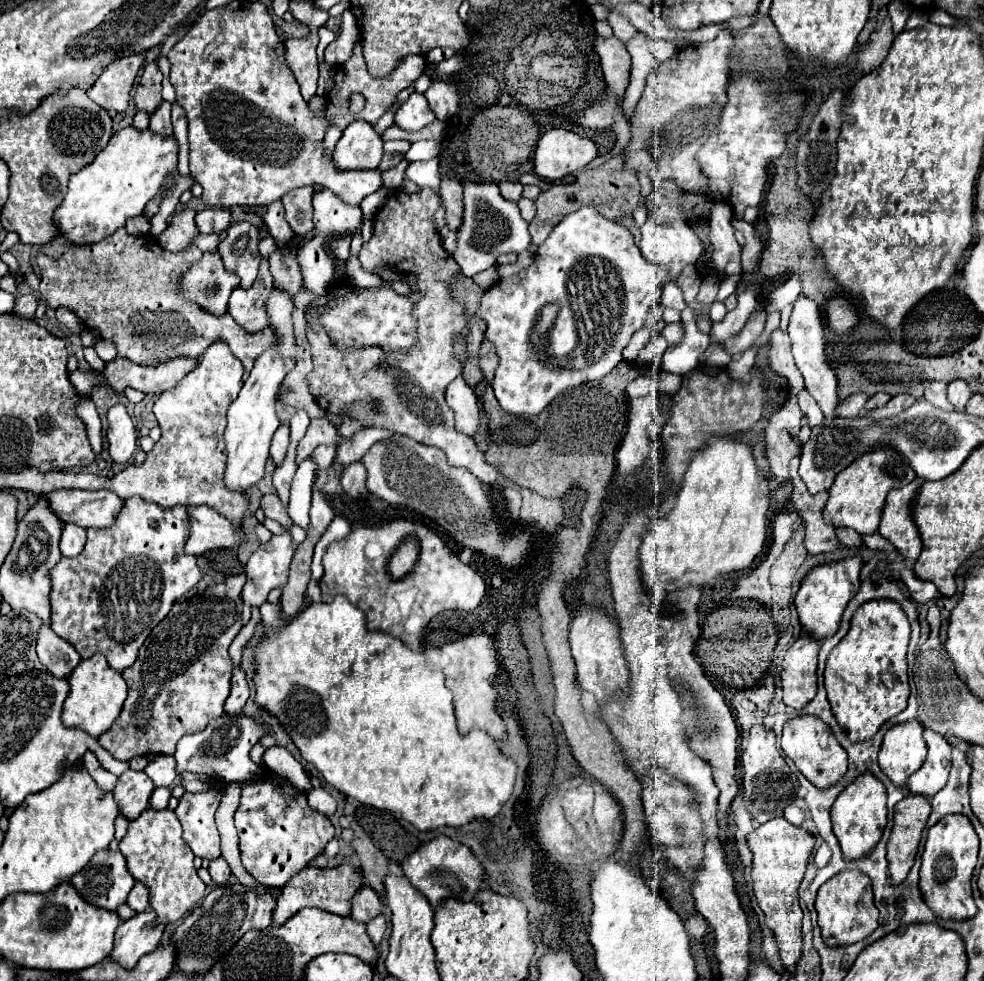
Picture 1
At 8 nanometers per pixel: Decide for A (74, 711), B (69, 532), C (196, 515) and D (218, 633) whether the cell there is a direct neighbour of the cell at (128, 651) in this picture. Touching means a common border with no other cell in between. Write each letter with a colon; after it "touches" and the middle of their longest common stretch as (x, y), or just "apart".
A: touches (106, 661)
B: touches (81, 551)
C: touches (187, 535)
D: touches (149, 634)

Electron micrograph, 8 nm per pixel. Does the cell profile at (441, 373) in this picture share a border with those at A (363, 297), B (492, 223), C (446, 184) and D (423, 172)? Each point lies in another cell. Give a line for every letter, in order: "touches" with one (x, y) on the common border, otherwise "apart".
A: touches (370, 345)
B: touches (456, 262)
C: touches (440, 198)
D: touches (431, 187)

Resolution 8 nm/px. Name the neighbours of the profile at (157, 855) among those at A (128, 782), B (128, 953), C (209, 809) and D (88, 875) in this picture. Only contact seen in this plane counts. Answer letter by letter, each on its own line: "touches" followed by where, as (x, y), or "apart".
A: touches (139, 814)
B: touches (153, 919)
C: touches (182, 832)
D: touches (126, 866)

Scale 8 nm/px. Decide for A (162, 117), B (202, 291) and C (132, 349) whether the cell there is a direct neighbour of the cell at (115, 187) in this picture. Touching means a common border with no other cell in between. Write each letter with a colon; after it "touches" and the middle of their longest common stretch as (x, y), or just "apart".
A: touches (158, 135)
B: apart
C: touches (97, 241)

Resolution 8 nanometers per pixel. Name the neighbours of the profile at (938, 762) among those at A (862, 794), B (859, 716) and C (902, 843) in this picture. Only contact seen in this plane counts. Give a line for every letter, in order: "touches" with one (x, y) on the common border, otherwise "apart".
A: apart
B: apart
C: touches (918, 794)

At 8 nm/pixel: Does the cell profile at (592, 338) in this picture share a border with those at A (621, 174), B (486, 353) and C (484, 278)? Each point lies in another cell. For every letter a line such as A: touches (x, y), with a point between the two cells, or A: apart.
A: touches (574, 212)
B: touches (494, 351)
C: touches (492, 286)

